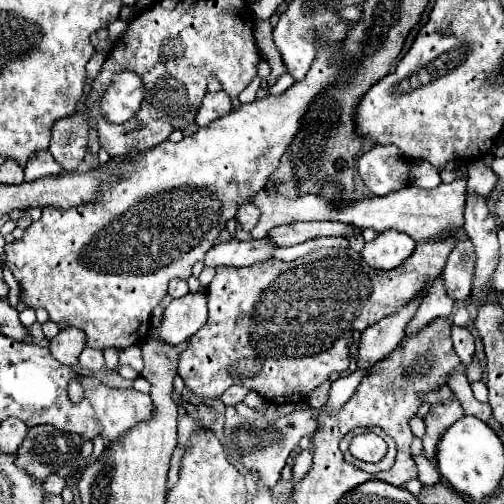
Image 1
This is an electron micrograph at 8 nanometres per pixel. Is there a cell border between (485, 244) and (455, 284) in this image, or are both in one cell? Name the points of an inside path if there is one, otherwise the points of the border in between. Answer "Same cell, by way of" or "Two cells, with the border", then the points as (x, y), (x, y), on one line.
Two cells, with the border (467, 239), (470, 239), (473, 242), (477, 258), (471, 300)

